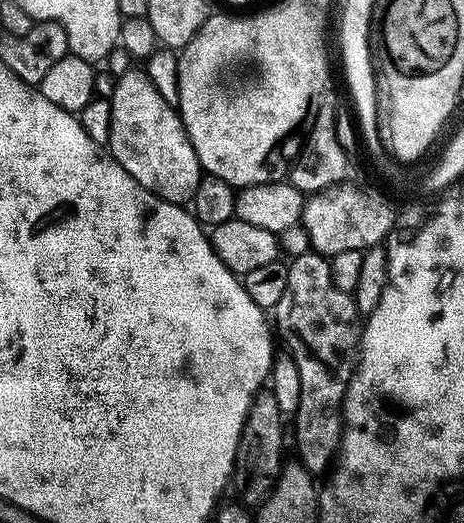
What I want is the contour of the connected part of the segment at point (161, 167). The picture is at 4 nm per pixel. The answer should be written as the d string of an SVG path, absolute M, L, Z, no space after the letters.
M130 70L126 74L117 76L114 94L110 99L112 121L106 145L108 151L120 163L122 170L126 170L126 174L135 178L146 191L152 192L162 200L169 200L171 204L187 205L200 190L202 169L194 154L194 146L186 134L184 124L180 121L179 111L173 104L166 102L162 94L158 94L154 82L150 82L148 75L140 70Z

